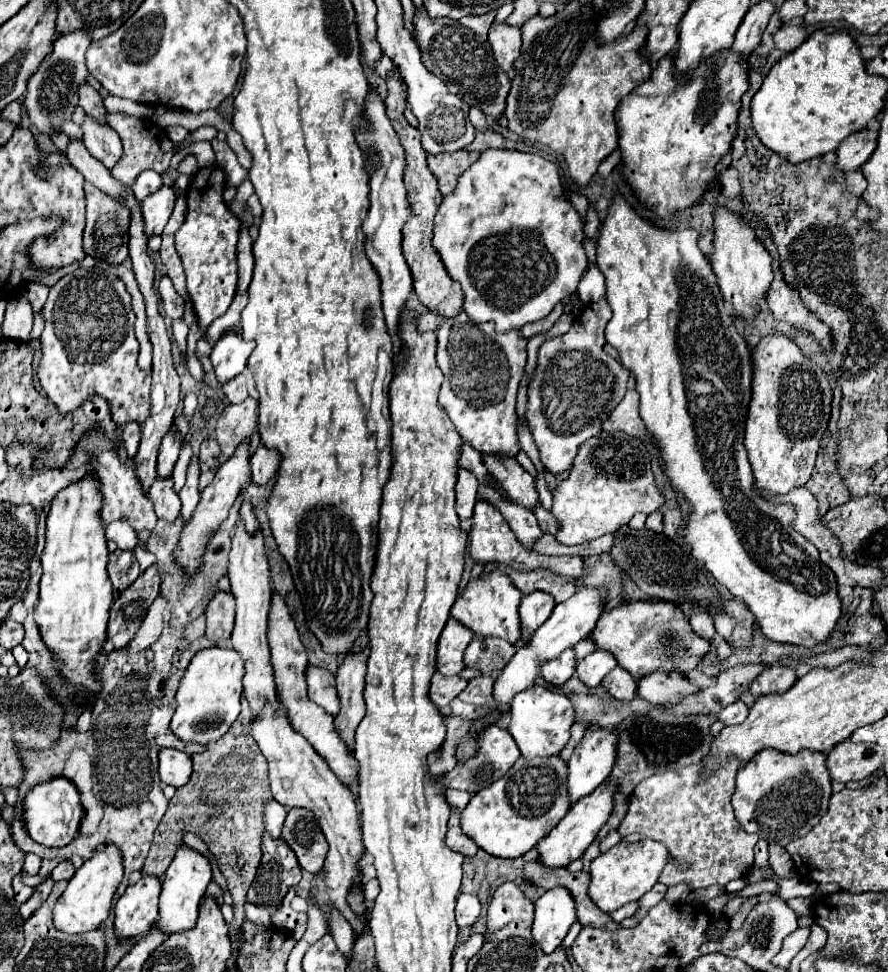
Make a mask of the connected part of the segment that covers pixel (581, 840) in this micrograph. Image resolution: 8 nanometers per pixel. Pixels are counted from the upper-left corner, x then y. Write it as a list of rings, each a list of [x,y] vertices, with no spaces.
[[[602,783],[594,793],[580,799],[576,805],[572,805],[570,813],[566,813],[566,817],[556,825],[556,829],[550,831],[542,841],[538,841],[536,845],[538,861],[550,869],[560,869],[560,867],[568,867],[574,859],[580,859],[582,853],[590,847],[590,843],[596,839],[606,819],[610,817],[614,793],[616,793],[614,787],[610,787],[608,783]]]

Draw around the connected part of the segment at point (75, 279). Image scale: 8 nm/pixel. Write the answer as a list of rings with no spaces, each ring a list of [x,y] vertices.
[[[80,267],[50,289],[42,317],[42,359],[36,373],[42,391],[62,415],[72,413],[92,395],[100,395],[108,401],[116,425],[130,421],[142,423],[150,415],[150,371],[142,371],[136,363],[136,317],[122,279],[112,273],[86,271]]]

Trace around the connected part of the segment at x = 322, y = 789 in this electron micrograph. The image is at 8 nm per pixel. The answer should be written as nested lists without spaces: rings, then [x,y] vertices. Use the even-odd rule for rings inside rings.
[[[278,703],[278,713],[274,713],[272,705],[264,707],[262,719],[254,721],[254,725],[252,725],[252,737],[256,739],[262,755],[268,761],[272,797],[288,809],[300,807],[300,809],[312,811],[330,845],[322,871],[314,875],[314,881],[310,887],[310,897],[314,899],[314,903],[318,907],[322,907],[326,923],[330,921],[332,907],[336,911],[340,911],[340,915],[350,923],[354,937],[358,939],[360,935],[364,935],[368,921],[366,921],[366,915],[354,913],[346,901],[348,893],[352,893],[354,887],[358,887],[360,891],[364,887],[364,875],[360,869],[364,847],[362,847],[362,833],[360,833],[360,813],[358,813],[354,793],[350,791],[350,787],[346,783],[342,783],[330,771],[326,761],[314,751],[314,747],[300,733],[296,733],[292,729],[292,725],[286,717],[286,711],[280,703]],[[352,873],[358,873],[354,879],[354,885],[352,885]]]

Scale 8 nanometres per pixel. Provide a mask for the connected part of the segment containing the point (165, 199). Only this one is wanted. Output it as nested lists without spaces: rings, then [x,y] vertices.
[[[164,185],[162,189],[158,189],[156,193],[148,195],[140,203],[142,219],[144,219],[144,225],[146,225],[146,237],[162,235],[162,231],[164,231],[170,215],[172,215],[174,201],[176,201],[174,191]]]

